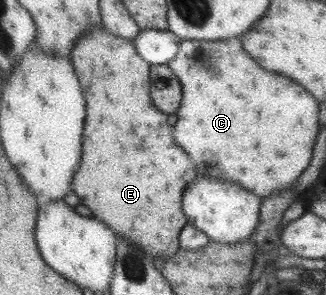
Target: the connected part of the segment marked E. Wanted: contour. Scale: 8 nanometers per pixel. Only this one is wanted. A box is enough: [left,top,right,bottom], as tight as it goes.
[68,26,197,256]

